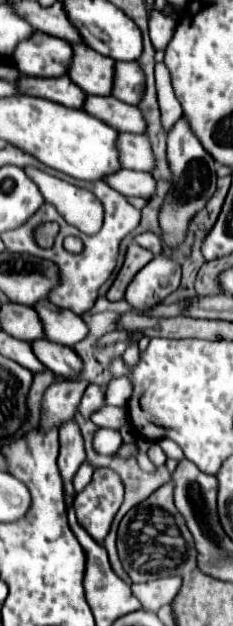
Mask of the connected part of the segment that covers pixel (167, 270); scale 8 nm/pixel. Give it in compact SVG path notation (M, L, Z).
M158 255L132 279L124 299L134 307L134 311L150 309L178 289L180 271L182 267L172 257Z

